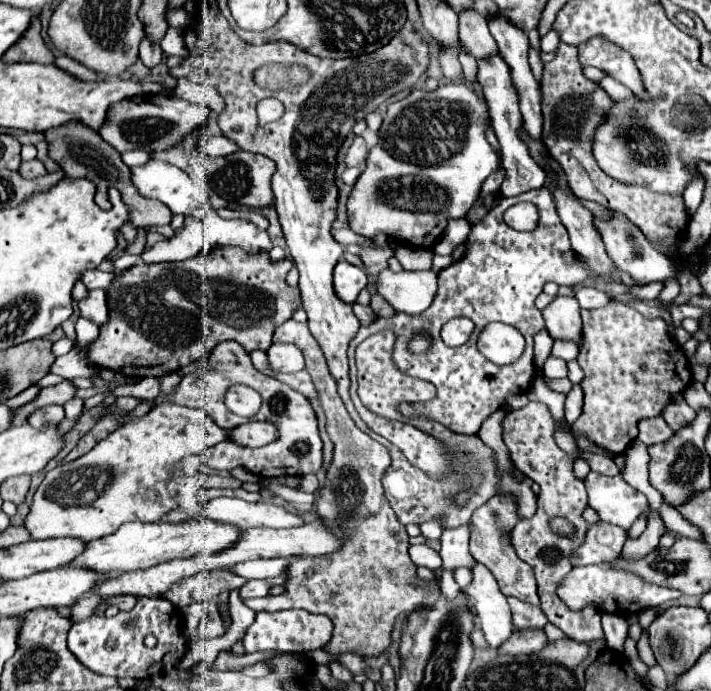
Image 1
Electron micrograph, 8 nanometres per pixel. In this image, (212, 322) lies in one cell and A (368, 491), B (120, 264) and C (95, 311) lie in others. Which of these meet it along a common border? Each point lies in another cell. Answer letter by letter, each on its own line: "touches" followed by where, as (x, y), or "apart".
A: touches (277, 327)
B: touches (129, 267)
C: touches (109, 309)

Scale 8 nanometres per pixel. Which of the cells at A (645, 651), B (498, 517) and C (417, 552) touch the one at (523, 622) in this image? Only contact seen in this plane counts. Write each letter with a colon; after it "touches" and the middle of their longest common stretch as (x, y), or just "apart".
A: apart
B: touches (522, 600)
C: apart

